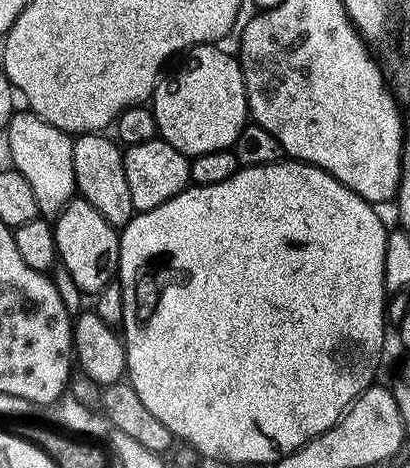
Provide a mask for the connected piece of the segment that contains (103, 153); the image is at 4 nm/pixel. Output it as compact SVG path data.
M84 132L74 137L75 191L116 230L124 228L131 221L131 217L136 215L133 197L129 194L129 181L125 178L123 153L124 149L110 135L103 132Z

